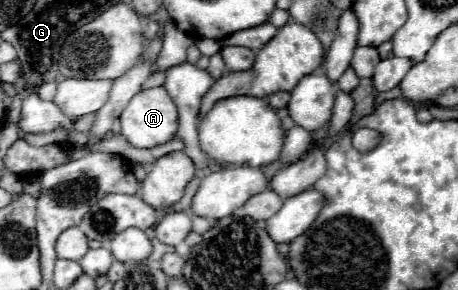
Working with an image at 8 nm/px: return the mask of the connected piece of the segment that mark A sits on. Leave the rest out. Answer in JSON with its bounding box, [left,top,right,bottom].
[120,86,178,148]

